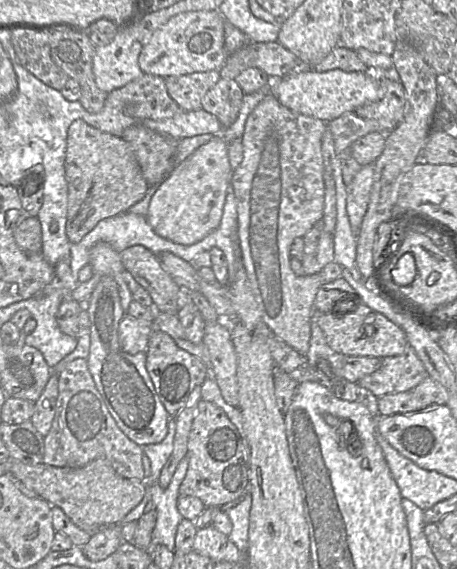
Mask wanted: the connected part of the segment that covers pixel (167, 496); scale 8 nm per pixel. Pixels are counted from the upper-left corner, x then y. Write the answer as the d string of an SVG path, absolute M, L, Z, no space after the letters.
M186 454L178 464L168 487L162 488L158 483L147 485L157 512L156 523L151 537L152 547L164 545L168 549L174 550L177 528L183 519L177 508L180 496L179 487L186 476L188 464Z

